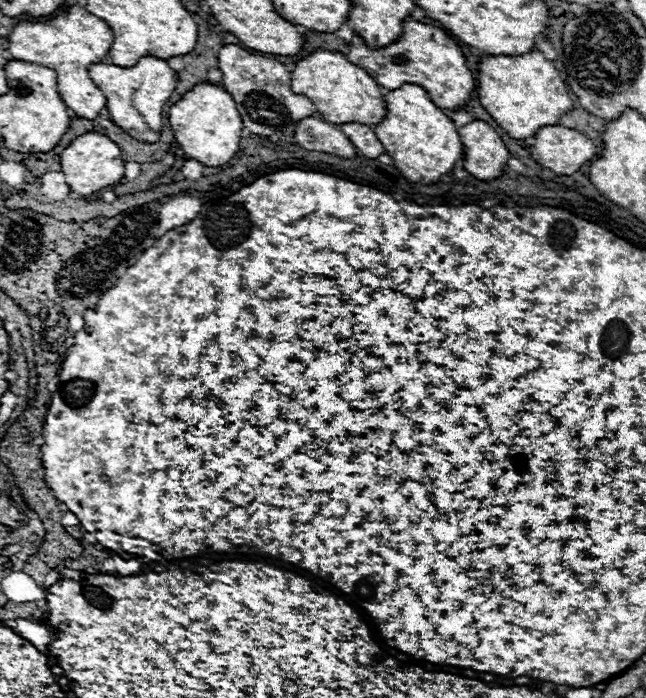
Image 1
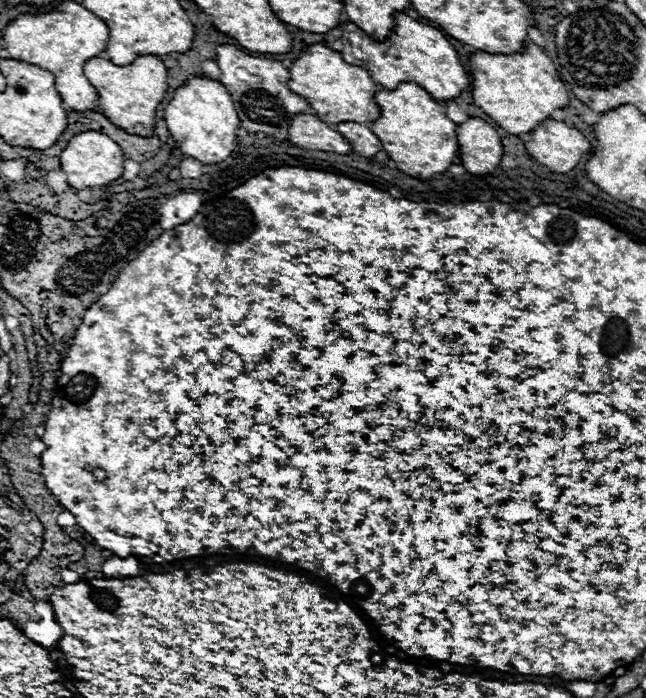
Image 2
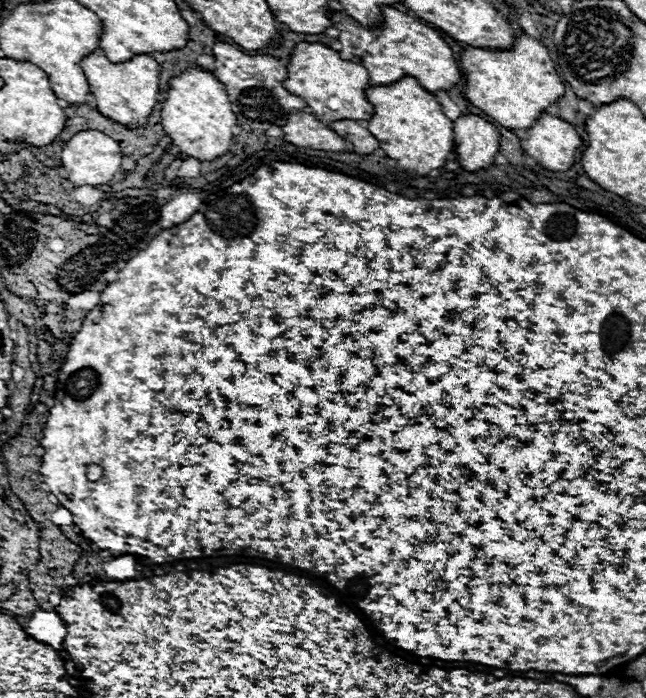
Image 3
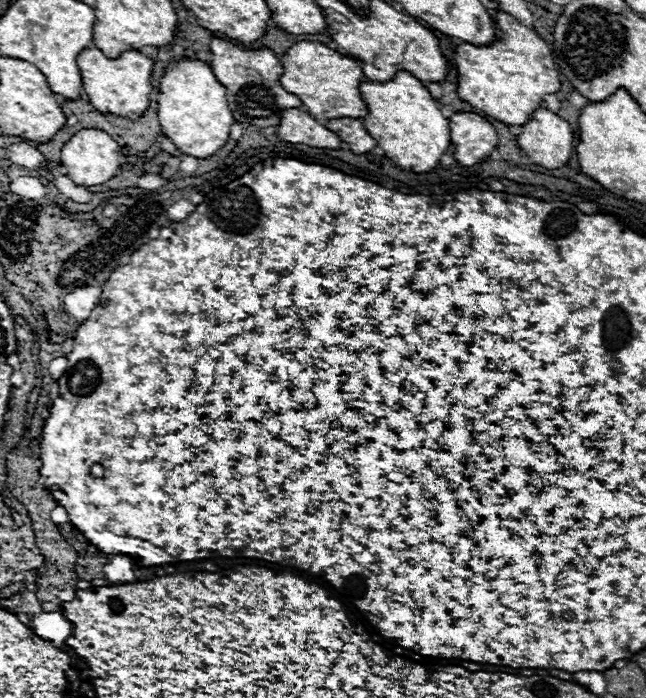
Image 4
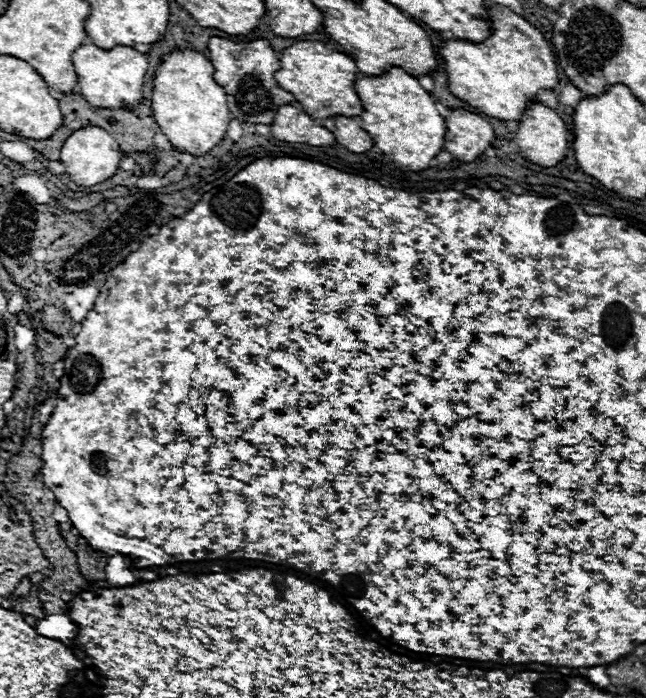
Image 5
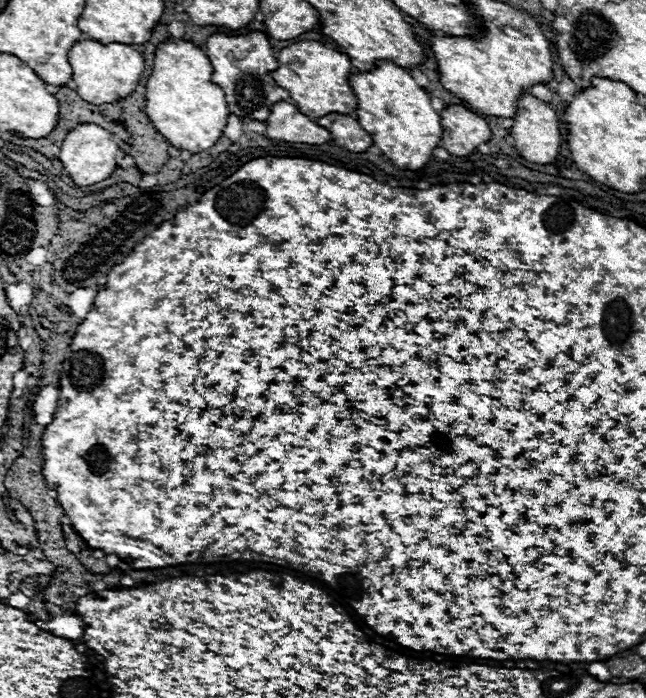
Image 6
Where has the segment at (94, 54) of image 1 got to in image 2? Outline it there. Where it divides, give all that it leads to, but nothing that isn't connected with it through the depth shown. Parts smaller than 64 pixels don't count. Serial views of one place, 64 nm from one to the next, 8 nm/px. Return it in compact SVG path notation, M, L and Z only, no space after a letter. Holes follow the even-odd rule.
M62 2L48 12L18 16L4 28L2 40L12 60L36 64L56 76L56 90L68 108L76 112L96 112L100 96L84 76L86 60L104 52L108 42L108 26L96 14L76 2Z

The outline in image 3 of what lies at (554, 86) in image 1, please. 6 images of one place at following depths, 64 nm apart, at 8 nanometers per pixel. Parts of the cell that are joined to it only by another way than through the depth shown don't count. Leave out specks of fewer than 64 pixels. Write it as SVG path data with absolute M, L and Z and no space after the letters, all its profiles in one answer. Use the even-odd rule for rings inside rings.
M518 32L512 50L466 48L460 68L466 74L464 96L506 130L528 130L548 106L564 96L564 82L560 82L546 46L524 32Z

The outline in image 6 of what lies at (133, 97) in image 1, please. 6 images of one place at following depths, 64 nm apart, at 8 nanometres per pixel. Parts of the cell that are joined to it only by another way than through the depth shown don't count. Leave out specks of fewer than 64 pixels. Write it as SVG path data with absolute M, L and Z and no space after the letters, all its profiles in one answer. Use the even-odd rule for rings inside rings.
M80 40L68 52L68 60L72 66L76 92L90 104L110 104L130 96L136 90L138 80L146 68L146 62L138 50L118 42L104 46L94 40Z

